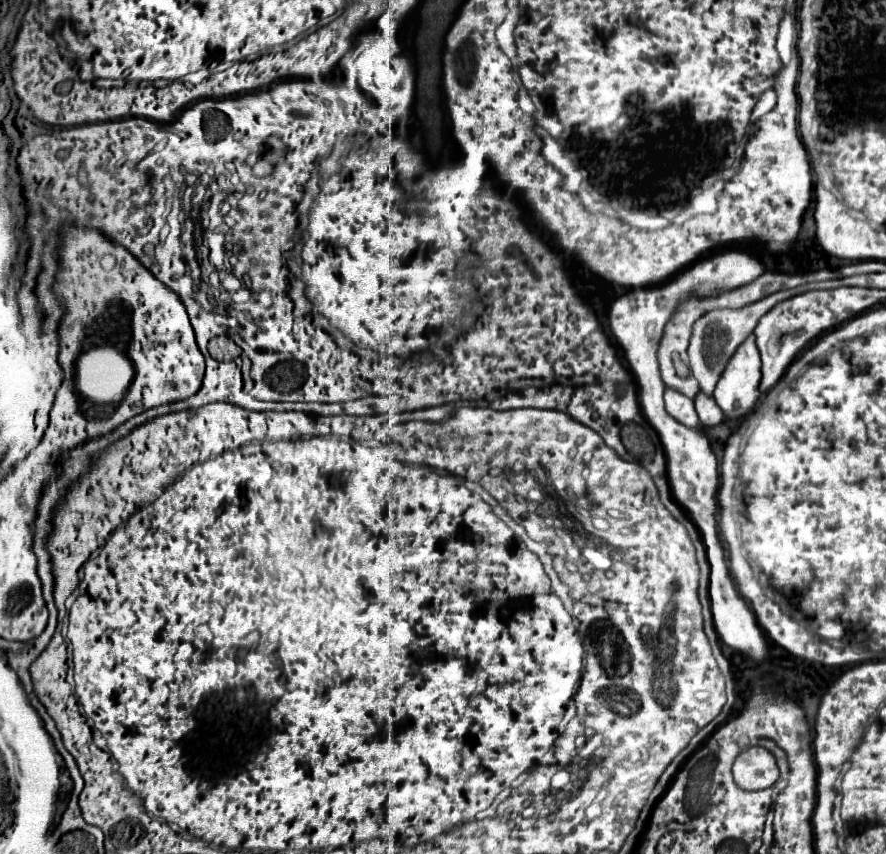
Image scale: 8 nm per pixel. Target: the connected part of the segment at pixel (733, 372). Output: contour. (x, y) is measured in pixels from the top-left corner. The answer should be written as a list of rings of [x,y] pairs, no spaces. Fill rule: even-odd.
[[[752,335],[752,339],[746,339],[740,351],[732,355],[714,391],[714,399],[726,417],[736,419],[754,409],[760,397],[760,365],[760,351]]]

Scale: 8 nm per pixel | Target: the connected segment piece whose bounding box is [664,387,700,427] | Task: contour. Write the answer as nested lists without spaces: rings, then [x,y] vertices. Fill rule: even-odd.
[[[666,387],[664,401],[666,401],[666,411],[680,423],[690,427],[696,427],[700,423],[694,409],[694,401],[688,399],[686,395],[680,395],[680,391],[672,391],[672,387]]]

